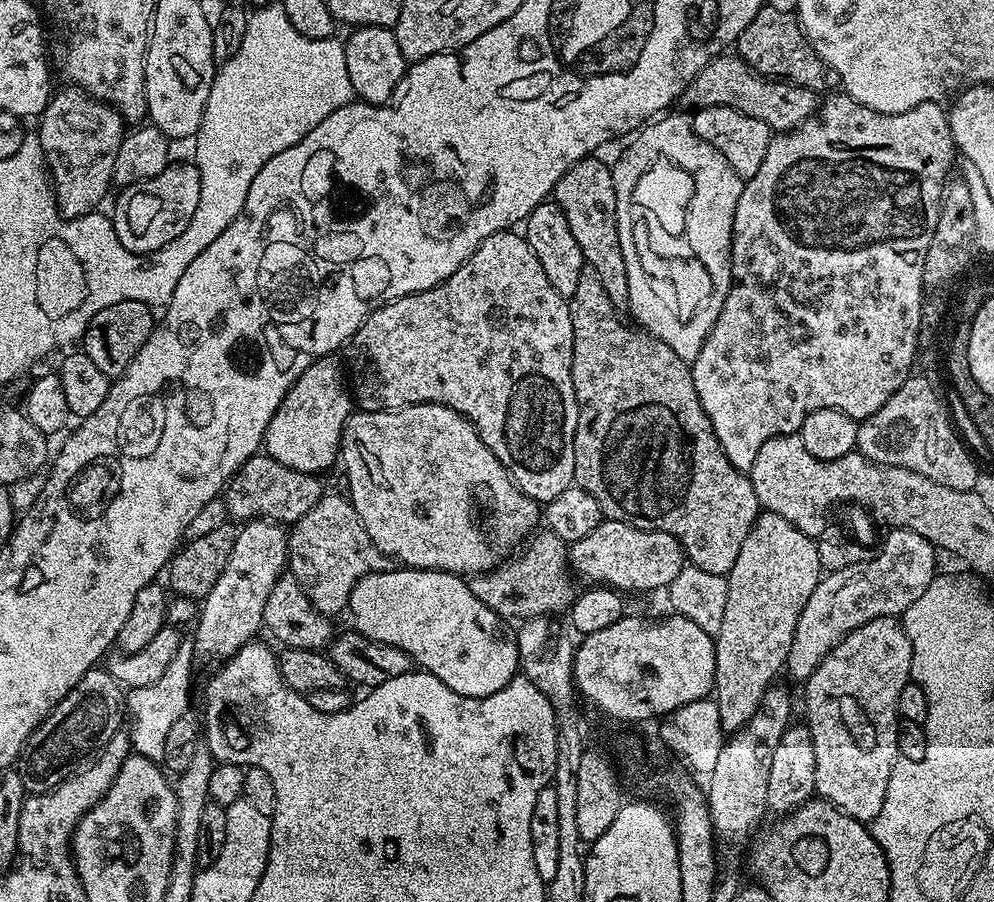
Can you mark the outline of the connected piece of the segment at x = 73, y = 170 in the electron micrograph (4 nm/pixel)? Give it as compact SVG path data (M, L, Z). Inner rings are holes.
M64 86L57 91L38 117L40 129L38 135L44 151L44 159L48 161L48 174L56 193L56 207L66 220L84 216L87 212L97 211L101 207L108 188L113 187L114 158L118 155L118 146L122 146L126 135L126 121L119 112L103 100L96 100L87 92L75 86Z

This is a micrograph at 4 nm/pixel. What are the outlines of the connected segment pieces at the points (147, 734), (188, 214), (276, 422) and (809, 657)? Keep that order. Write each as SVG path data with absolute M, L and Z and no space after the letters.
M181 642L174 659L166 666L162 678L158 682L150 682L150 686L133 688L126 696L126 712L132 716L132 752L157 762L163 761L166 750L166 734L170 726L178 722L189 711L188 695L192 692L192 660L194 648L191 643Z
M172 162L166 170L162 170L162 174L121 187L119 192L116 209L110 212L118 242L131 252L161 252L186 230L186 226L190 226L190 218L194 218L194 210L198 210L200 175L195 163Z
M335 355L319 356L297 378L286 398L282 398L282 406L278 406L274 418L270 418L263 451L282 462L282 466L290 466L290 470L324 474L341 455L342 430L354 411L354 396L346 383L345 369L336 359Z
M894 528L887 534L889 536L885 538L880 552L878 548L878 551L866 562L858 562L854 566L846 566L846 570L834 570L821 575L818 586L814 586L814 594L810 594L810 602L806 602L798 618L798 626L794 630L794 638L788 651L787 675L792 675L794 679L800 680L799 682L808 681L810 674L818 670L818 666L830 655L834 646L838 646L838 642L846 638L846 634L850 634L858 626L874 618L903 617L906 609L914 606L914 602L918 602L918 598L926 594L930 582L938 575L937 549L926 538L922 538L922 534L914 534L914 530L909 528Z

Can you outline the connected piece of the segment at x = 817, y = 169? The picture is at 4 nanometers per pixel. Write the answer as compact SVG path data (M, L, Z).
M832 94L817 107L806 122L788 132L773 135L770 150L762 162L758 174L744 181L744 189L738 198L738 210L734 210L732 231L732 285L726 294L722 314L710 330L702 350L691 361L692 381L706 414L714 426L714 432L726 458L736 469L747 473L758 458L758 450L770 438L791 436L799 433L804 417L814 410L833 408L842 410L857 422L873 416L903 384L909 383L908 369L917 359L922 302L926 295L924 263L930 238L938 226L940 199L949 179L948 171L958 160L956 143L950 134L948 113L939 103L914 106L902 114L882 114L862 106L846 94Z

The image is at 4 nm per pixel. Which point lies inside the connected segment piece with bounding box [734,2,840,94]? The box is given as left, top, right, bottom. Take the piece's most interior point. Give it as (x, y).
(774, 45)

